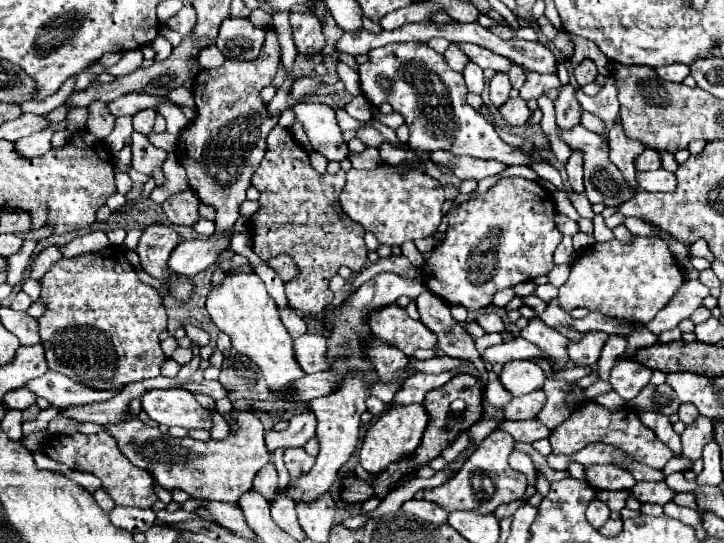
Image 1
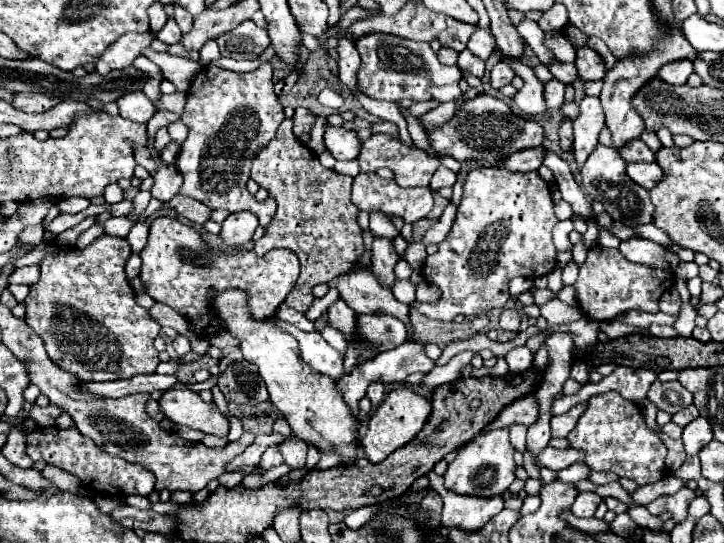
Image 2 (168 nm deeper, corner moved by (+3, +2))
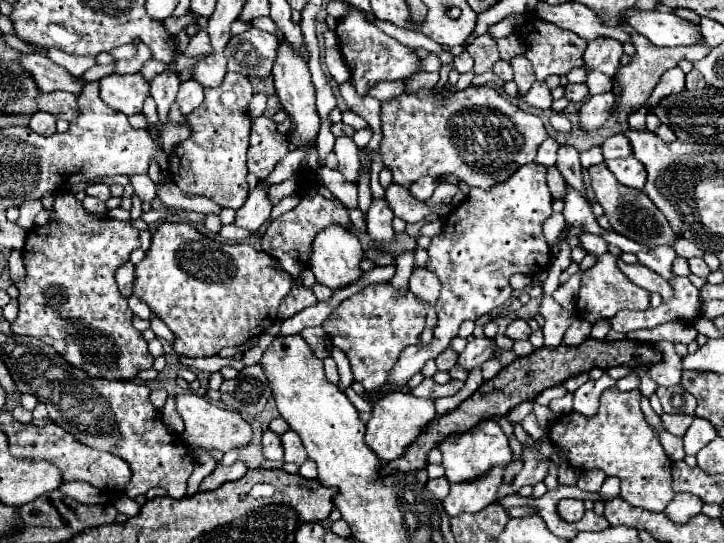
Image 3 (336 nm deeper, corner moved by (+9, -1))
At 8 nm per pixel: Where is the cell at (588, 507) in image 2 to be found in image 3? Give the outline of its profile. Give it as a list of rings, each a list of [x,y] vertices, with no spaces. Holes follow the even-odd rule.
[[[565,498],[565,500],[559,500],[557,502],[557,512],[563,520],[567,522],[577,522],[581,520],[583,512],[585,512],[585,506],[581,500],[571,500],[571,498]]]

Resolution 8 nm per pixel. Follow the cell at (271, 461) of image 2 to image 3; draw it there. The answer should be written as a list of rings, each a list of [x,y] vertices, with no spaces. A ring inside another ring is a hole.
[[[265,430],[263,434],[263,454],[267,460],[281,460],[283,458],[283,446],[281,446],[281,436]]]

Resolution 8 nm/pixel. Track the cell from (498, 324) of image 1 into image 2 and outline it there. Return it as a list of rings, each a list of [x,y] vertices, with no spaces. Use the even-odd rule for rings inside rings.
[[[505,309],[499,317],[499,327],[505,331],[517,331],[519,323],[521,323],[521,317],[517,309]]]

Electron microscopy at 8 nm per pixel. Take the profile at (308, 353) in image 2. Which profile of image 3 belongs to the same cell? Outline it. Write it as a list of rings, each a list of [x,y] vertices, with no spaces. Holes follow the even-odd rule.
[[[329,356],[329,358],[323,360],[323,364],[325,364],[325,378],[327,378],[331,384],[337,384],[337,382],[339,382],[339,374],[337,374],[337,364],[335,364],[335,360]]]

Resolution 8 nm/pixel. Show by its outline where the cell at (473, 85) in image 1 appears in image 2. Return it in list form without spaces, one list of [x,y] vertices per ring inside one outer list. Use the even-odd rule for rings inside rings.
[[[465,49],[465,51],[461,51],[459,53],[459,63],[457,63],[463,71],[467,71],[467,73],[471,73],[471,75],[475,75],[475,77],[483,77],[483,71],[485,71],[485,63],[479,59],[479,57],[475,57],[469,49]]]

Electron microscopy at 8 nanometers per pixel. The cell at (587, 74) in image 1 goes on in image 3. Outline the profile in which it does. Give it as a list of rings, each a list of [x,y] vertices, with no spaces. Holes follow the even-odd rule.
[[[613,38],[591,40],[585,50],[587,70],[599,70],[607,76],[613,76],[619,68],[619,58],[623,56],[623,44]]]

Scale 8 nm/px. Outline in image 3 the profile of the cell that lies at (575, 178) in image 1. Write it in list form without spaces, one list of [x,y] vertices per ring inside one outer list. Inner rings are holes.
[[[605,92],[605,94],[599,94],[599,96],[591,96],[581,112],[579,112],[579,122],[583,126],[583,130],[593,130],[593,128],[599,128],[605,124],[605,120],[609,118],[609,110],[615,102],[615,94],[613,92]]]

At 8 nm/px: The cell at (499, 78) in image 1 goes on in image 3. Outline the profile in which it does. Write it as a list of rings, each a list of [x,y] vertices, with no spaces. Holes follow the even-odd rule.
[[[499,60],[499,62],[495,62],[495,66],[493,66],[493,72],[503,80],[503,82],[509,82],[509,80],[513,80],[513,68],[511,68],[511,64],[509,62],[505,62],[505,60]]]

